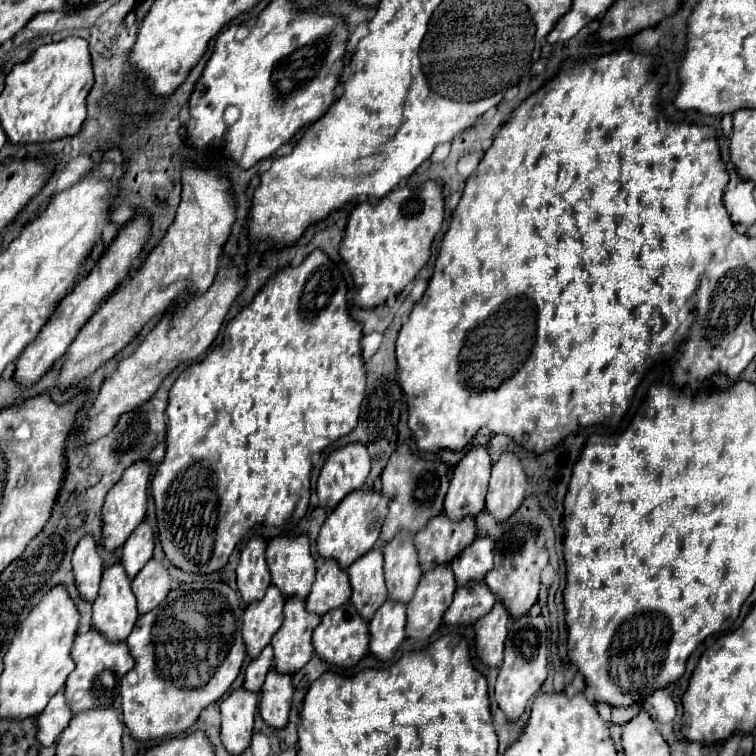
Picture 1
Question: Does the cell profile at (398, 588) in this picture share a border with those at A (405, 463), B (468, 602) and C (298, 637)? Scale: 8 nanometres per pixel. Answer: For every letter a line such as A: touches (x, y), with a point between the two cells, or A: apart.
A: touches (396, 534)
B: apart
C: apart

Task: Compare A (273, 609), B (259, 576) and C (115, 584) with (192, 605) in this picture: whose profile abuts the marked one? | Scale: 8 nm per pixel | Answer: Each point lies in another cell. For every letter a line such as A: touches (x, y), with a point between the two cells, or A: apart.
A: touches (241, 630)
B: touches (241, 597)
C: touches (132, 628)

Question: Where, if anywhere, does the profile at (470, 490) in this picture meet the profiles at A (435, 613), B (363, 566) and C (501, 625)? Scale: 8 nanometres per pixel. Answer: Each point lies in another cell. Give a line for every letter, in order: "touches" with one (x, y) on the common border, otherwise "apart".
A: apart
B: apart
C: apart

